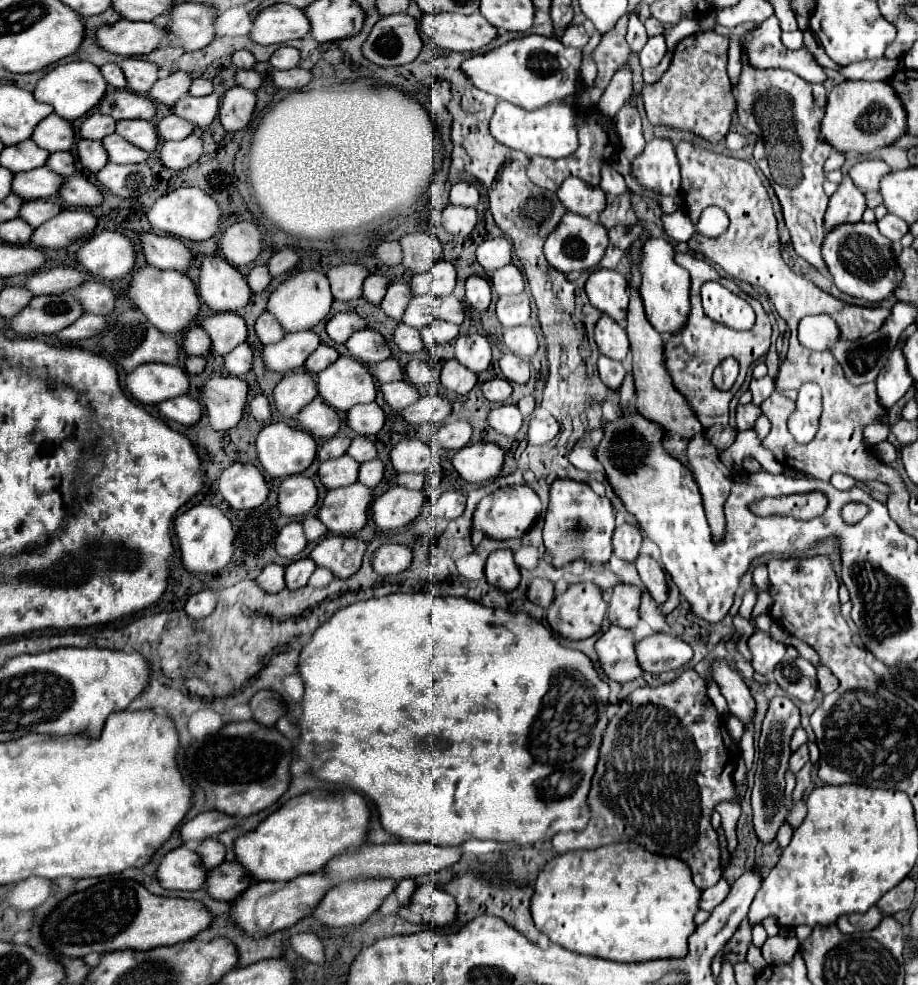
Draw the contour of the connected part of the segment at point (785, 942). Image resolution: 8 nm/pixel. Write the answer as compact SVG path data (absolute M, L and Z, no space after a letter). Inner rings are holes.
M782 935L768 937L762 947L762 955L768 965L790 963L790 959L794 959L796 953L798 953L798 939L796 937L782 937Z

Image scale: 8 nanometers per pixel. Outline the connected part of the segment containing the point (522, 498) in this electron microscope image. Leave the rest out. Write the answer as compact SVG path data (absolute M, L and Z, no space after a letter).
M500 487L478 503L474 511L474 527L482 529L492 539L512 539L524 535L540 511L542 503L538 499L538 493L530 491L530 487Z

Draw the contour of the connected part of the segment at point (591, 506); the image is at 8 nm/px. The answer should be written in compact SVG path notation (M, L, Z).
M556 479L550 487L550 505L544 525L544 547L554 557L554 567L562 567L576 557L584 557L592 565L602 565L612 553L614 507L608 497L596 495L588 483L576 479Z

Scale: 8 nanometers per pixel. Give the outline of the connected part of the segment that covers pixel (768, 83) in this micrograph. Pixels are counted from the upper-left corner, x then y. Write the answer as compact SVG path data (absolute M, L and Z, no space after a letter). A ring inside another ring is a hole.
M742 51L742 73L738 77L738 83L732 85L734 99L736 99L736 113L740 117L740 123L744 129L756 135L756 147L754 147L754 161L758 163L760 171L770 181L784 213L786 227L790 229L792 247L796 255L806 259L808 263L816 265L818 269L824 269L824 261L820 255L820 245L824 241L824 211L828 205L828 195L824 193L824 161L830 155L832 147L830 143L822 143L818 135L818 127L822 121L822 115L826 113L826 87L824 85L812 85L800 79L796 73L786 69L756 69L750 67L746 59L746 51Z

